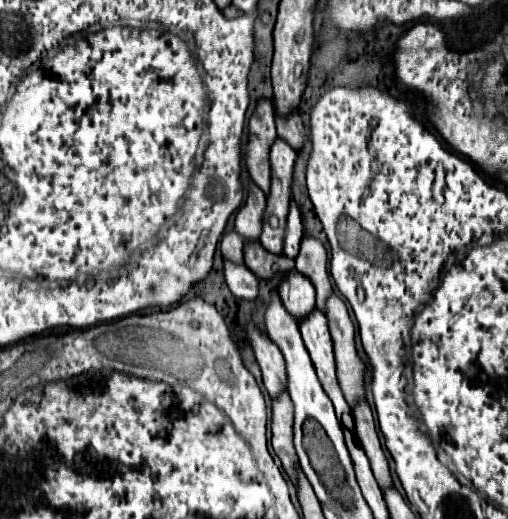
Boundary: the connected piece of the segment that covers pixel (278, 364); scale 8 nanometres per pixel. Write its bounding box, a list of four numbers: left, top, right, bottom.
[245,324,287,398]

